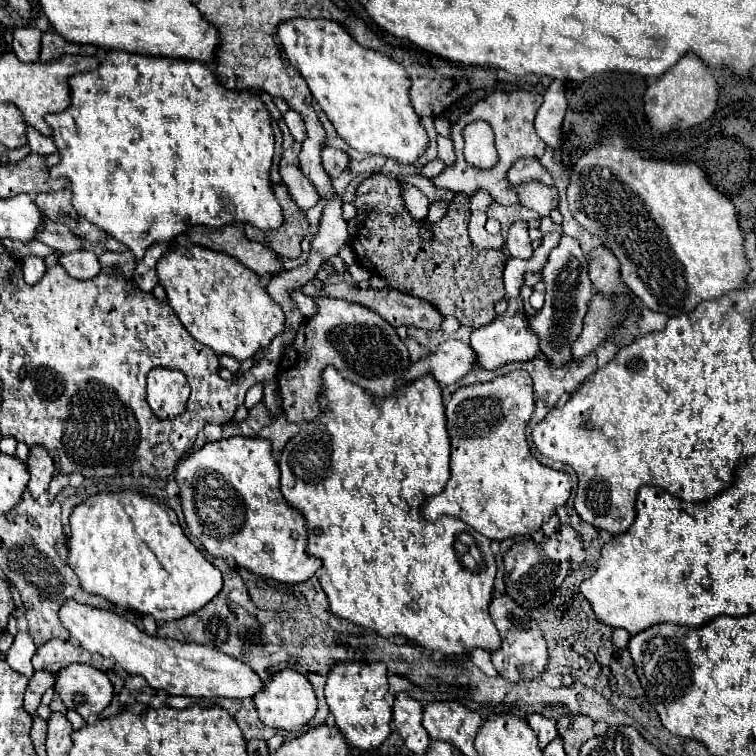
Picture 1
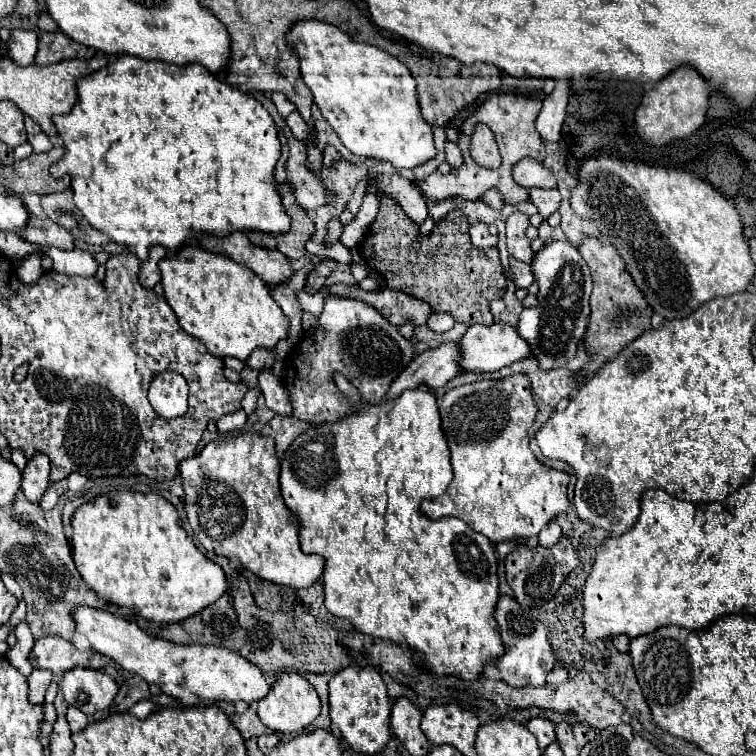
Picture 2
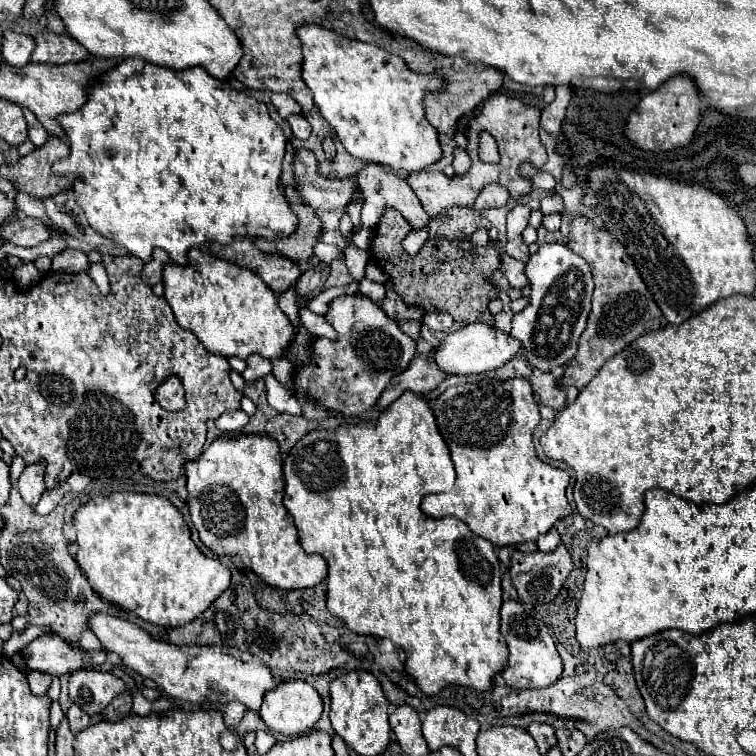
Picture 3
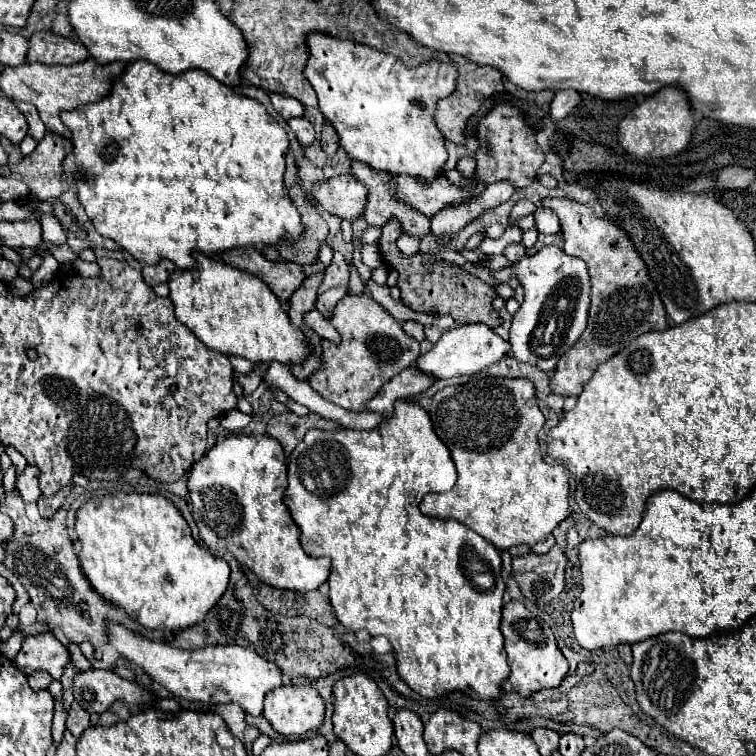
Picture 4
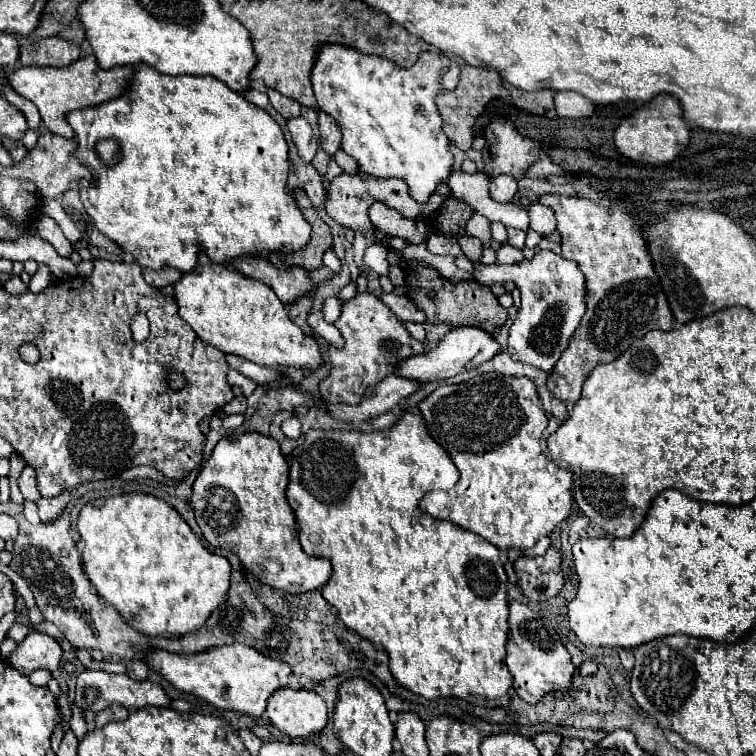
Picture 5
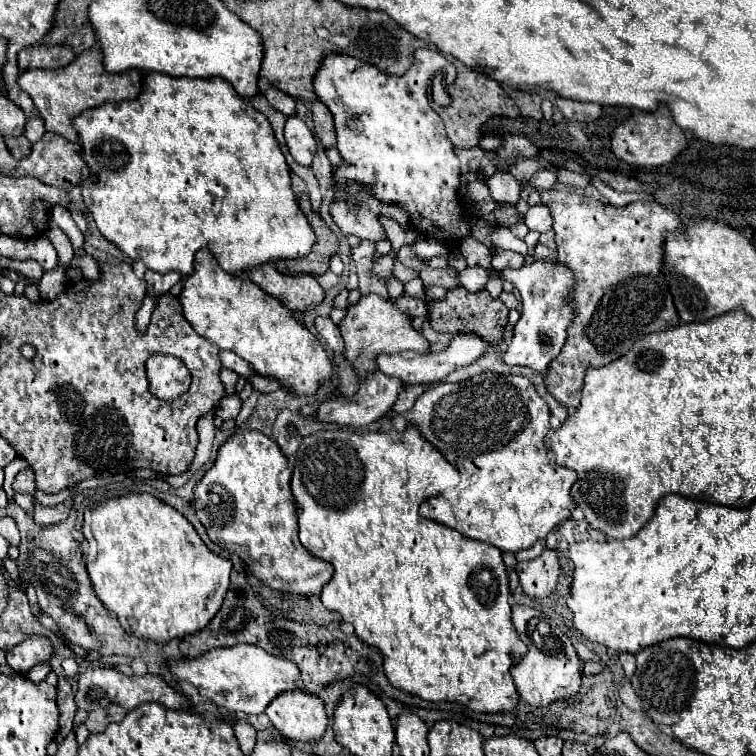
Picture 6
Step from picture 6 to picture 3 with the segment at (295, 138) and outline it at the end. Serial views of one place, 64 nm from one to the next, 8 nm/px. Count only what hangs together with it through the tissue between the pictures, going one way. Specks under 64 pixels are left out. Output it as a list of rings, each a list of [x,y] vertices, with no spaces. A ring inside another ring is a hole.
[[[302,114],[288,116],[286,120],[288,120],[288,124],[290,124],[290,128],[292,128],[292,132],[294,132],[294,136],[298,140],[306,140],[310,136],[310,124],[308,124],[308,120]]]

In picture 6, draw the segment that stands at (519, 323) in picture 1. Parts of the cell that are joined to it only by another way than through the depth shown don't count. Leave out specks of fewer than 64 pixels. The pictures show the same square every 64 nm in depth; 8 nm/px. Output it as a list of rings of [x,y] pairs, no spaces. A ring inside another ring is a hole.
[[[458,332],[458,334],[454,334],[450,338],[448,346],[444,350],[440,350],[440,352],[428,352],[428,354],[422,354],[422,356],[418,352],[398,352],[398,354],[392,354],[392,356],[380,354],[376,362],[380,366],[380,372],[384,372],[388,376],[396,376],[406,384],[432,384],[432,382],[446,380],[446,376],[450,372],[454,372],[456,368],[474,364],[490,348],[494,348],[494,346],[488,344],[482,336],[476,336],[474,332]]]

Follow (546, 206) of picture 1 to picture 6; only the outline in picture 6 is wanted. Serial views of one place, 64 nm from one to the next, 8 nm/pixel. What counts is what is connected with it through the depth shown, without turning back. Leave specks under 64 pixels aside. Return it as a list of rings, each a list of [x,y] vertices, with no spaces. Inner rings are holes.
[[[542,192],[542,204],[550,208],[554,218],[558,262],[570,266],[578,278],[578,316],[568,330],[562,352],[550,364],[544,384],[558,402],[576,408],[588,368],[606,366],[624,356],[638,338],[680,324],[660,264],[662,232],[678,228],[682,218],[658,202],[632,202],[616,208],[572,192]]]

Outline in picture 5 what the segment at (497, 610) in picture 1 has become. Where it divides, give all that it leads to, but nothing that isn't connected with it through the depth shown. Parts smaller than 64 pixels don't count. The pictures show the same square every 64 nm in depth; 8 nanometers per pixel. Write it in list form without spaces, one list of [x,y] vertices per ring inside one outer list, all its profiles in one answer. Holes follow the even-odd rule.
[[[510,602],[508,610],[510,610],[510,616],[508,616],[510,636],[506,644],[506,666],[514,678],[512,686],[516,694],[528,704],[538,704],[546,692],[566,690],[572,682],[574,666],[554,626],[546,618],[540,618],[540,614],[536,614],[522,602]]]

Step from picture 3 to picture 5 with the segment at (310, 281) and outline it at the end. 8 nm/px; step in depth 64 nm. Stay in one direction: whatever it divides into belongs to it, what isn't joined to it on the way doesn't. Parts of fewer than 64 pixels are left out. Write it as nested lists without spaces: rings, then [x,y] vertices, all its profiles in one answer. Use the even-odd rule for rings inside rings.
[[[302,296],[300,300],[296,300],[296,304],[292,304],[290,306],[290,310],[288,310],[288,314],[290,314],[290,320],[294,322],[294,324],[298,324],[300,328],[304,328],[306,332],[308,332],[308,324],[306,324],[306,316],[308,316],[308,312],[310,312],[310,308],[312,308],[312,296]]]

